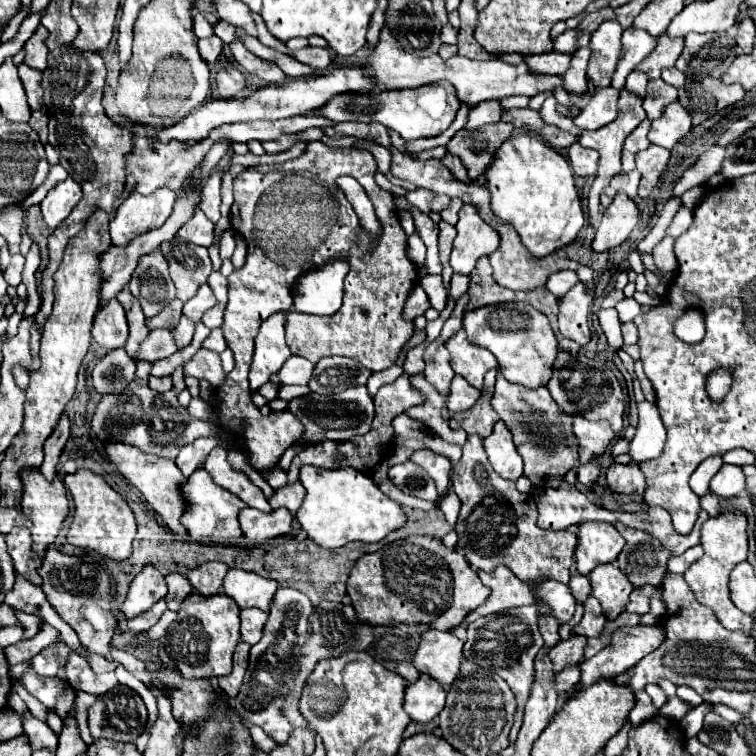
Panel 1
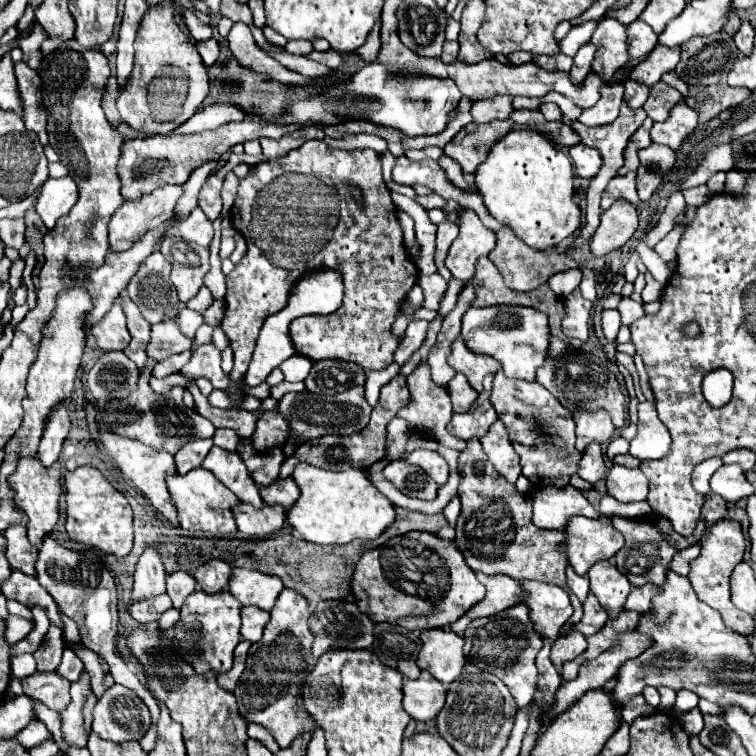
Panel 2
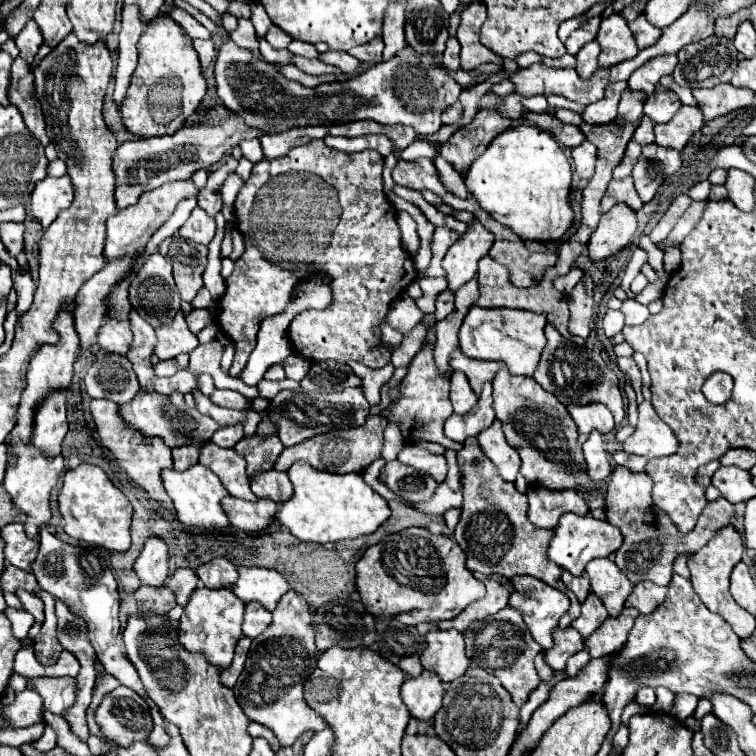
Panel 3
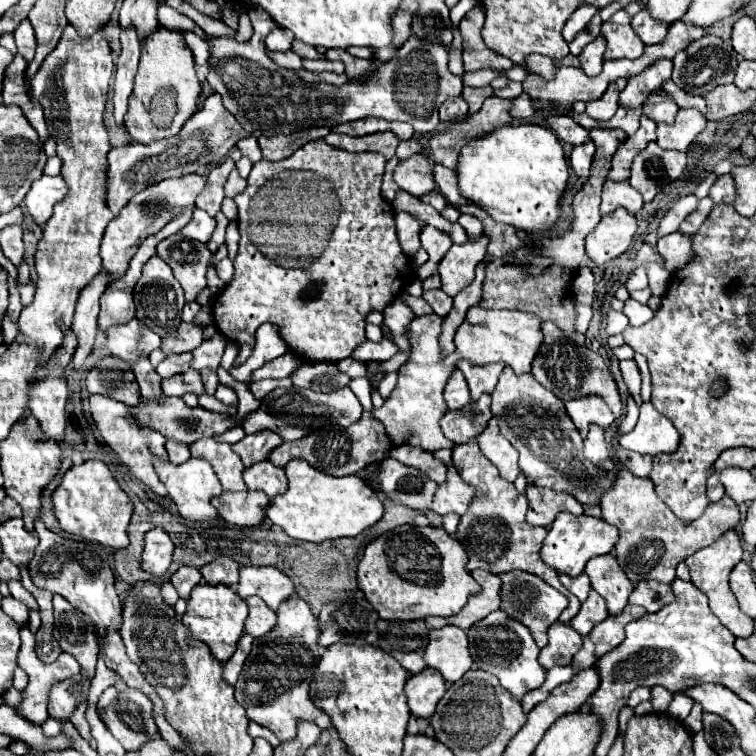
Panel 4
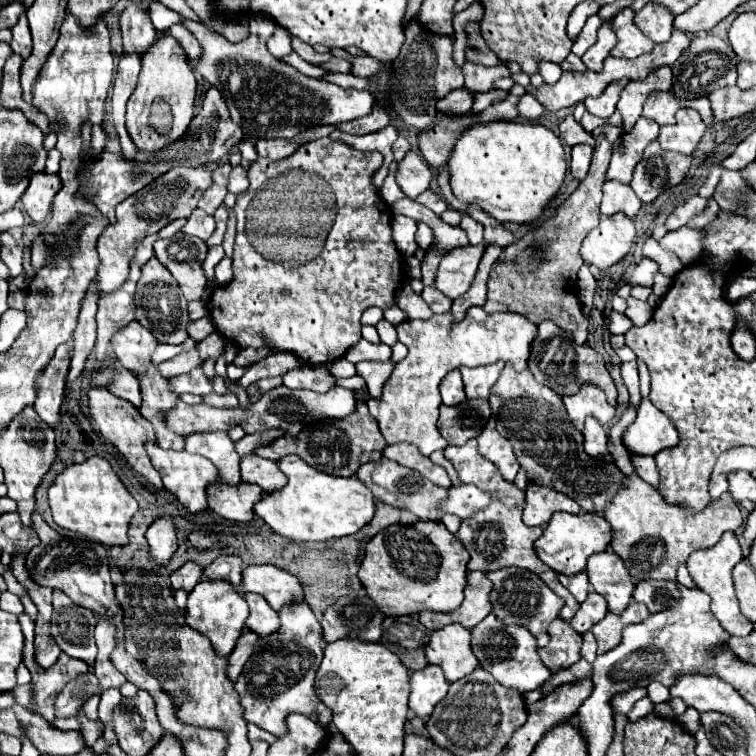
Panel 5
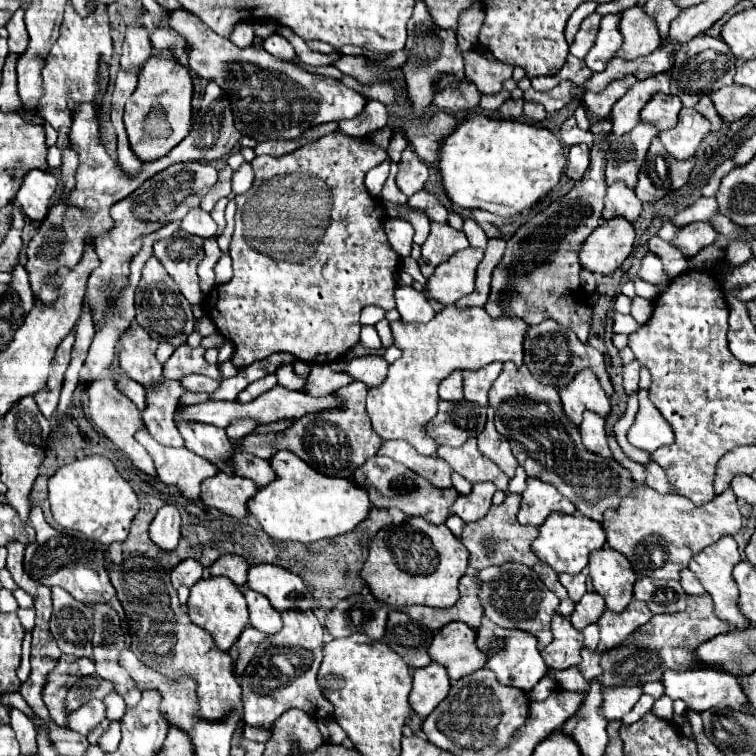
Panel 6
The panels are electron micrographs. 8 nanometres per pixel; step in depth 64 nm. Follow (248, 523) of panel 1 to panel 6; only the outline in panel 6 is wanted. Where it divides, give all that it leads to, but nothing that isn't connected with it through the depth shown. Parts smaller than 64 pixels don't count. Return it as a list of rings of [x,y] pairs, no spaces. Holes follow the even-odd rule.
[[[218,472],[204,480],[202,502],[226,516],[244,518],[248,514],[248,500],[252,500],[254,492],[258,492],[258,486],[252,480],[242,476],[224,476],[224,472]]]

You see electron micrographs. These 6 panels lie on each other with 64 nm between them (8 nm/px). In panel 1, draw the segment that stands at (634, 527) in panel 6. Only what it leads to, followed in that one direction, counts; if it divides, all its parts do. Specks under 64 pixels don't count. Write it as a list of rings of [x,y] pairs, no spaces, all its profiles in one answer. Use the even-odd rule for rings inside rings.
[[[612,464],[606,472],[606,482],[608,488],[612,488],[614,492],[640,492],[644,494],[644,474],[640,472],[638,464]],[[708,492],[708,494],[704,494],[704,496],[700,498],[700,506],[708,512],[708,516],[716,516],[716,514],[720,514],[718,496],[716,496],[716,494],[712,494],[712,492]],[[616,524],[616,528],[626,540],[626,546],[618,556],[620,572],[632,582],[634,588],[642,588],[644,584],[658,586],[664,578],[670,552],[646,532],[624,524]]]

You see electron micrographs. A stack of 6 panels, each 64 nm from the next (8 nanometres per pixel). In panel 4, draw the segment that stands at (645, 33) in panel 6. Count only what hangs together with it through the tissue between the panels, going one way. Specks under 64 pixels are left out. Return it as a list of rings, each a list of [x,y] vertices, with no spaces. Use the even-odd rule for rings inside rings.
[[[620,10],[608,22],[602,24],[600,36],[606,40],[604,60],[620,60],[620,58],[638,58],[644,52],[642,40],[630,26],[630,16]]]

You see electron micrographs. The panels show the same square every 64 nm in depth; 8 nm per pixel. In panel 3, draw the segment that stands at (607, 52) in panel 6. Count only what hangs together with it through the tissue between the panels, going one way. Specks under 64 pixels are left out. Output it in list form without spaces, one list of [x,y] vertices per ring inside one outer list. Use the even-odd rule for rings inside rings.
[[[588,42],[586,46],[582,46],[582,50],[576,54],[576,72],[582,78],[592,76],[592,72],[598,70],[598,54],[600,54],[600,46],[596,42]]]

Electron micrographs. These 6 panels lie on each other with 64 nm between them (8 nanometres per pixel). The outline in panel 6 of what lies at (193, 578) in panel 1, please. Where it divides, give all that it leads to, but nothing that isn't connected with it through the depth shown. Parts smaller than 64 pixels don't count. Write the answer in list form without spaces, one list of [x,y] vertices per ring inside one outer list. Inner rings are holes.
[[[226,554],[220,556],[212,566],[210,566],[212,576],[226,576],[230,578],[236,586],[246,584],[246,574],[248,574],[248,562],[236,554]]]

